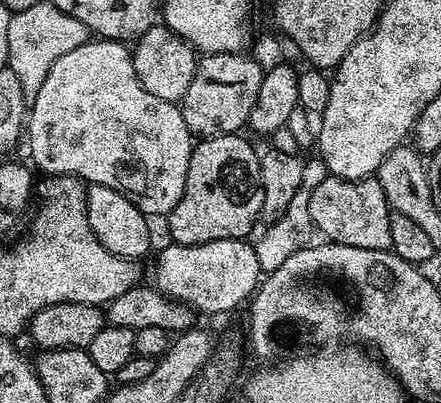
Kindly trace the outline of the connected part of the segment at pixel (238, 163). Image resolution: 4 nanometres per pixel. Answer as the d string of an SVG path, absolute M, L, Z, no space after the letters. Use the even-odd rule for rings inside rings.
M237 133L214 135L202 138L194 146L183 197L179 197L179 205L175 205L175 209L167 216L169 235L173 238L170 240L174 244L190 247L220 239L245 239L248 231L258 225L264 199L264 187L260 177L261 155L247 140L240 139L241 137Z

